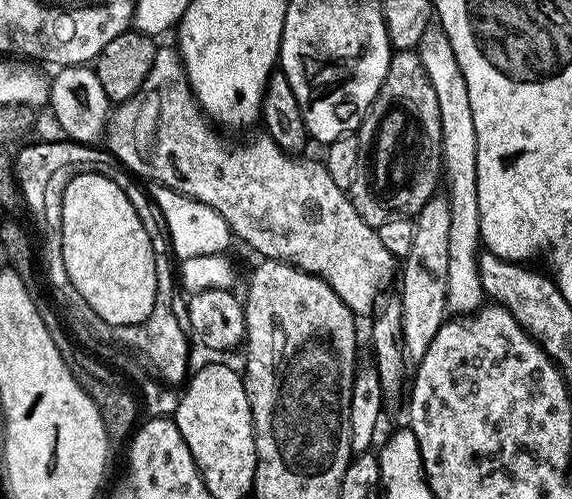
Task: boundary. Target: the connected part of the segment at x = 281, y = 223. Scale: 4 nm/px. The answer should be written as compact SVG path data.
M160 46L153 57L153 69L149 69L139 92L112 110L105 128L105 147L140 180L151 179L152 184L168 187L211 206L228 223L232 236L248 243L259 257L291 263L323 279L356 316L370 316L376 310L375 302L383 286L391 278L396 278L397 259L385 249L385 245L381 245L378 230L361 221L357 209L353 209L350 194L337 189L322 162L299 159L303 157L282 151L265 133L251 135L244 143L230 143L218 133L191 92L178 50L174 46Z

